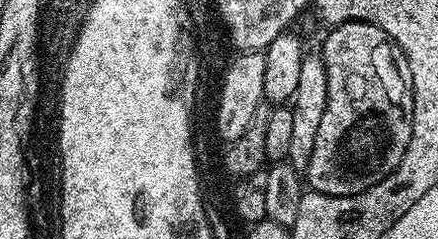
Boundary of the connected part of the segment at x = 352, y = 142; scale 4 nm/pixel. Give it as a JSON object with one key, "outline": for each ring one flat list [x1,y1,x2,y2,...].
{"outline":[[351,21,336,24,330,31,333,32,319,48,327,69,327,109,323,109,323,122,315,137,315,149,311,149,311,161,303,175,312,190,343,199,385,182,399,161,403,161,413,128,413,78,401,46,383,33,383,29,363,21]]}

